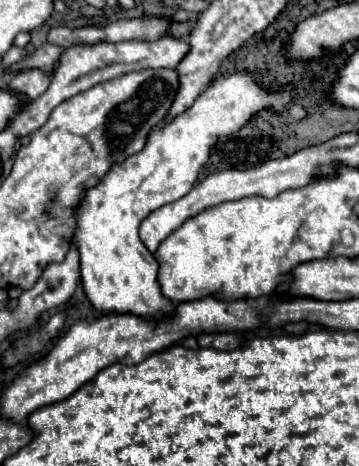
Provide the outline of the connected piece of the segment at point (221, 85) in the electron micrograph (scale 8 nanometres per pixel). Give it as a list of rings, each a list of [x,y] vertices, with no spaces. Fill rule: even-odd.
[[[224,74],[198,96],[188,112],[176,116],[172,122],[160,122],[150,132],[142,152],[116,164],[98,186],[86,192],[76,212],[78,230],[72,242],[80,250],[84,292],[96,310],[106,314],[134,314],[152,322],[162,322],[176,314],[176,304],[160,292],[156,280],[160,264],[138,238],[140,222],[156,208],[190,192],[218,138],[236,132],[236,128],[264,108],[280,112],[290,100],[290,86],[280,94],[270,94],[248,74]]]

